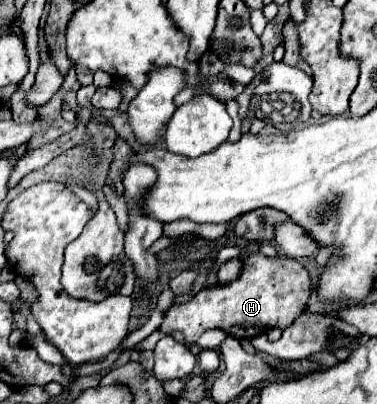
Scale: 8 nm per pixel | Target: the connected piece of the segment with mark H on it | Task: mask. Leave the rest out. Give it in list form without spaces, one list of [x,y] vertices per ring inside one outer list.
[[[256,253],[244,261],[242,275],[236,281],[228,285],[202,289],[194,295],[192,301],[170,307],[164,315],[160,331],[164,335],[180,331],[186,343],[196,343],[196,339],[210,329],[230,331],[230,327],[236,328],[237,334],[233,336],[237,339],[251,339],[266,332],[270,327],[286,329],[304,311],[306,301],[310,297],[310,287],[312,287],[310,273],[296,259],[290,257],[270,259]]]

